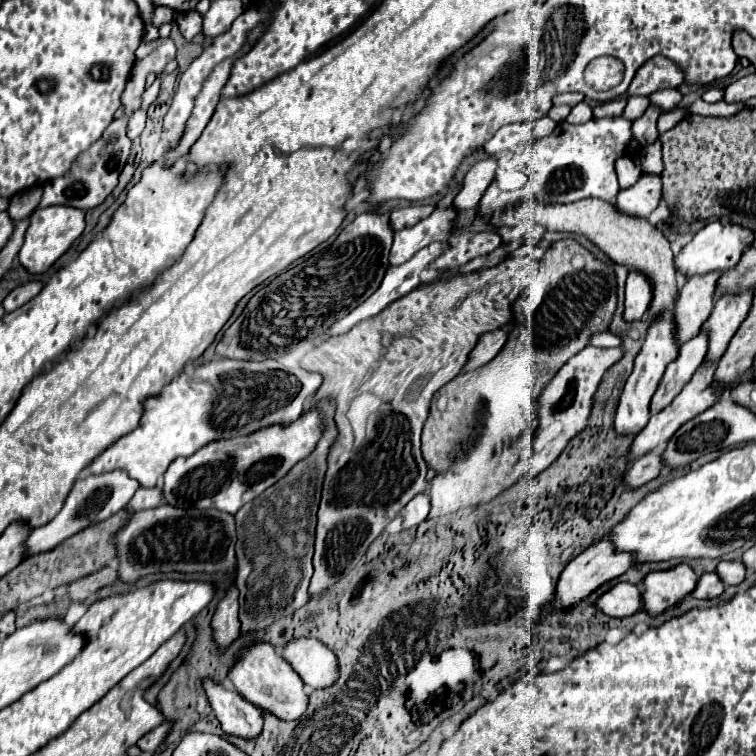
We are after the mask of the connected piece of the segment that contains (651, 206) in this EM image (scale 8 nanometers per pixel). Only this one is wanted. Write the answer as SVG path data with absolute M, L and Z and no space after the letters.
M642 175L640 181L620 191L616 197L616 207L634 217L648 217L662 199L662 181L656 175Z

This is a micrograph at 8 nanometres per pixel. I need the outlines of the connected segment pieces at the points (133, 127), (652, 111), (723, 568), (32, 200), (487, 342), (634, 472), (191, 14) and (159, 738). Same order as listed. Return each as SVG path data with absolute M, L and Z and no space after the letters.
M138 109L138 111L130 117L130 121L128 121L128 137L130 137L130 139L136 139L136 137L142 133L144 123L146 123L146 113L144 113L142 109Z
M650 103L648 109L644 111L644 115L634 121L632 131L634 131L634 137L640 141L640 145L650 145L658 139L658 129L656 129L658 115L660 115L660 107Z
M720 561L716 573L726 585L740 585L746 579L746 565L742 561Z
M32 187L32 189L26 189L18 195L12 197L10 201L10 207L8 207L8 215L16 221L16 219L24 219L28 217L36 205L40 203L40 187Z
M502 329L492 331L492 333L484 333L484 337L480 337L476 349L472 351L472 361L468 361L468 365L464 367L464 371L478 369L478 367L486 365L488 361L492 361L498 355L498 351L504 347L506 337L508 335Z
M660 445L652 453L646 453L644 457L636 459L632 469L626 473L624 481L628 481L628 485L632 485L636 489L636 487L656 479L662 473L662 469L666 467L664 459L662 459L662 451L664 451L664 445Z
M190 9L190 11L186 11L186 13L178 13L178 15L174 17L174 21L178 23L180 33L182 33L182 37L184 37L186 41L192 41L196 35L200 35L202 17L200 17L194 9Z
M162 723L162 725L158 725L156 729L152 729L150 733L146 733L140 741L138 741L138 747L142 749L142 751L148 751L148 753L154 753L156 749L158 749L158 745L166 739L166 735L168 735L168 731L170 731L170 727L172 727L172 723Z

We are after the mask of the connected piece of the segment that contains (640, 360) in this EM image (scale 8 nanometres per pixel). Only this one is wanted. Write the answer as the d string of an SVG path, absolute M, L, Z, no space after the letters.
M670 309L662 315L658 315L656 321L652 321L652 325L648 327L648 337L642 345L642 351L638 353L638 357L634 361L634 371L624 385L624 391L622 391L618 409L616 409L616 431L620 435L642 431L646 427L648 419L650 419L650 413L648 413L650 399L652 399L668 363L672 363L678 357L678 351L680 351L678 341L676 341L676 323L672 323L672 321L674 321L674 315L672 315L672 309Z

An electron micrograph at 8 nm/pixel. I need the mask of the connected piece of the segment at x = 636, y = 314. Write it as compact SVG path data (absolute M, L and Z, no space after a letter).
M630 271L626 281L626 321L640 321L652 303L652 283L640 271Z

